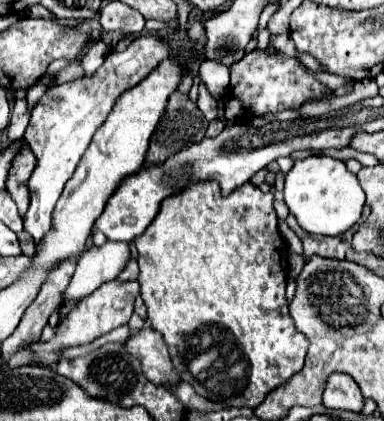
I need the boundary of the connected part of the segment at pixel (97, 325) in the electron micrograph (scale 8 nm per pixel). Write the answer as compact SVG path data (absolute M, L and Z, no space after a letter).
M110 280L106 284L102 284L96 292L92 292L90 296L86 296L84 300L80 300L72 312L68 312L68 316L64 320L60 320L58 328L56 328L56 334L52 340L48 342L36 342L32 346L32 350L36 352L36 358L40 360L42 366L50 364L50 362L56 362L58 360L58 350L62 348L68 348L68 346L78 346L78 344L86 344L86 342L92 342L94 338L118 328L118 326L124 326L128 324L132 312L134 312L134 300L136 296L140 294L140 284L134 280L134 282L120 282L120 280Z

